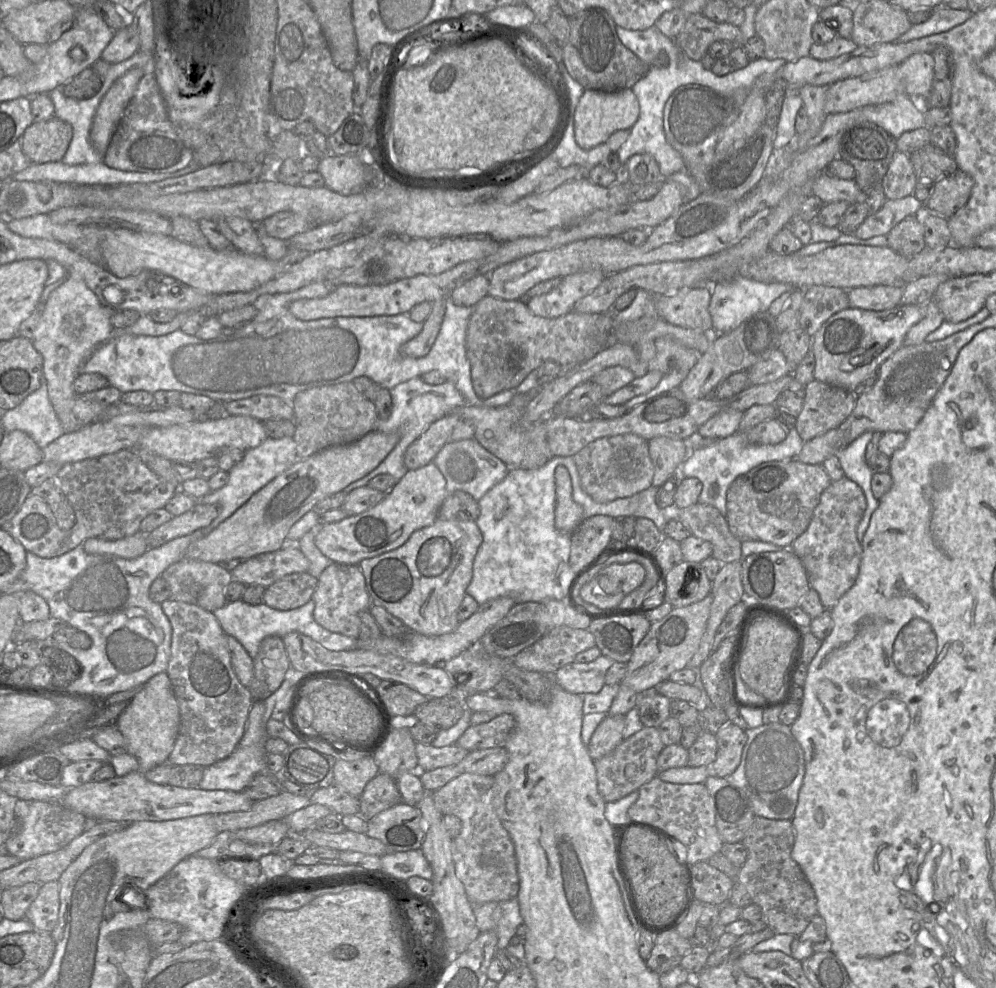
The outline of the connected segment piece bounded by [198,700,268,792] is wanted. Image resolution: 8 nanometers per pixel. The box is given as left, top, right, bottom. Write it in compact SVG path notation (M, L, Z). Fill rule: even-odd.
M254 700L250 708L242 739L225 759L205 767L199 788L204 790L232 790L242 792L254 776L266 771L266 727L263 721L264 700Z

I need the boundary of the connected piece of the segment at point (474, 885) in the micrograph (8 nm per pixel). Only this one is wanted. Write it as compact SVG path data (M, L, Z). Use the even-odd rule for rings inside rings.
M462 773L433 792L436 807L443 815L457 816L462 822L451 851L456 876L463 883L471 904L506 901L517 897L519 877L512 839L493 805L493 776Z

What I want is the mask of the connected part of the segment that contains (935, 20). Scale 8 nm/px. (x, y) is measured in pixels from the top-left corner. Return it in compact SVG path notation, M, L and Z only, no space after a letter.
M939 6L932 10L930 18L920 24L912 25L910 29L893 43L906 43L915 39L947 32L964 24L971 13L967 10L955 10Z

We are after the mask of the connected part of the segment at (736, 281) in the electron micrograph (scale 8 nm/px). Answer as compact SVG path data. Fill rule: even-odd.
M735 276L730 280L711 285L709 313L712 319L712 330L717 334L728 333L752 316L767 312L776 298L792 290L793 288L785 283L765 283L743 276Z

